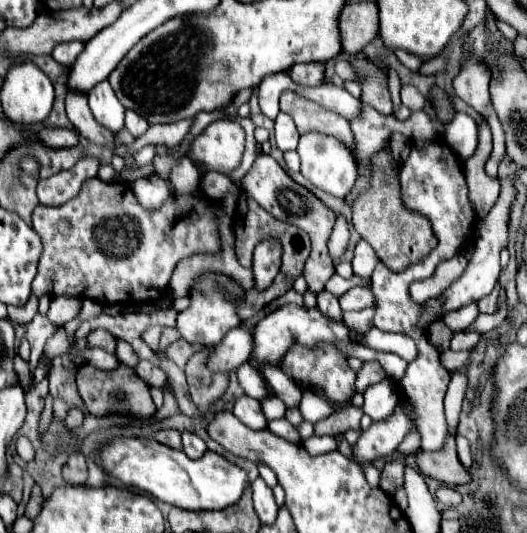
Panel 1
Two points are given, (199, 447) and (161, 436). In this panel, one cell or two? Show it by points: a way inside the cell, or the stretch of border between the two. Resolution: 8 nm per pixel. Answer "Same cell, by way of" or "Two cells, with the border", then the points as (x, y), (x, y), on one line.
Two cells, with the border (181, 432), (183, 450)

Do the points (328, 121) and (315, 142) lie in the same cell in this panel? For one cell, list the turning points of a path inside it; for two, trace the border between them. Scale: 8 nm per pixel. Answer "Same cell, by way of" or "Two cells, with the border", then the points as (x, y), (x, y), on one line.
Two cells, with the border (301, 134), (316, 132), (338, 138), (338, 141), (341, 141), (353, 153), (357, 168), (360, 169)

